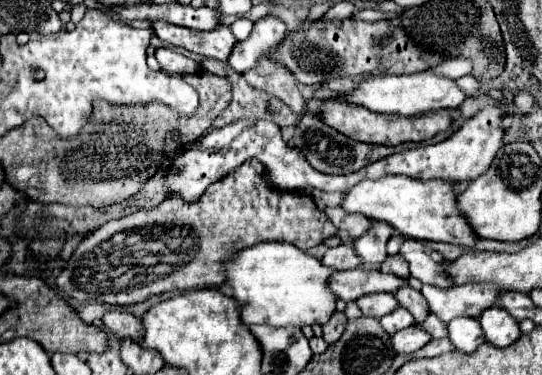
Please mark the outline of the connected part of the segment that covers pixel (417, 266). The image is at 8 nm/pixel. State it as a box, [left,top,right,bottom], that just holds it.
[400,239,450,287]

